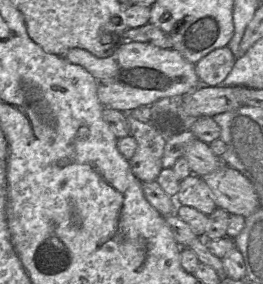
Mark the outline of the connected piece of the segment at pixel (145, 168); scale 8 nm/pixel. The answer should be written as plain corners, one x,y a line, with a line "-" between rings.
130,112
126,113
130,134
137,141
137,149
128,160
131,170
142,183
155,181
160,174
162,157
167,136
164,136
153,123
142,123

